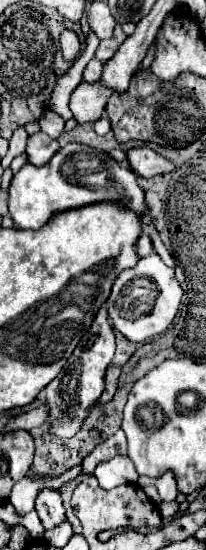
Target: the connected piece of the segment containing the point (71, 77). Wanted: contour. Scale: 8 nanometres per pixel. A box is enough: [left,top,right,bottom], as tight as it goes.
[48,30,100,120]

